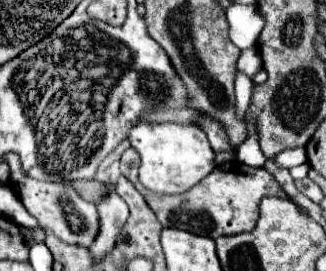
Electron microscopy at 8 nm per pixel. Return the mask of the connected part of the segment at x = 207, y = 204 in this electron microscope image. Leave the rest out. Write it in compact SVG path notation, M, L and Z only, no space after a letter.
M127 148L121 156L121 174L129 178L135 188L141 192L149 208L155 212L157 220L163 226L173 226L181 228L199 236L209 236L209 238L219 238L227 234L237 234L237 232L249 232L257 224L257 202L265 196L283 196L289 198L279 182L265 170L265 168L249 168L241 166L241 162L225 162L219 164L209 176L205 176L199 184L195 184L191 190L179 196L163 196L147 190L139 178L139 154L133 148Z

